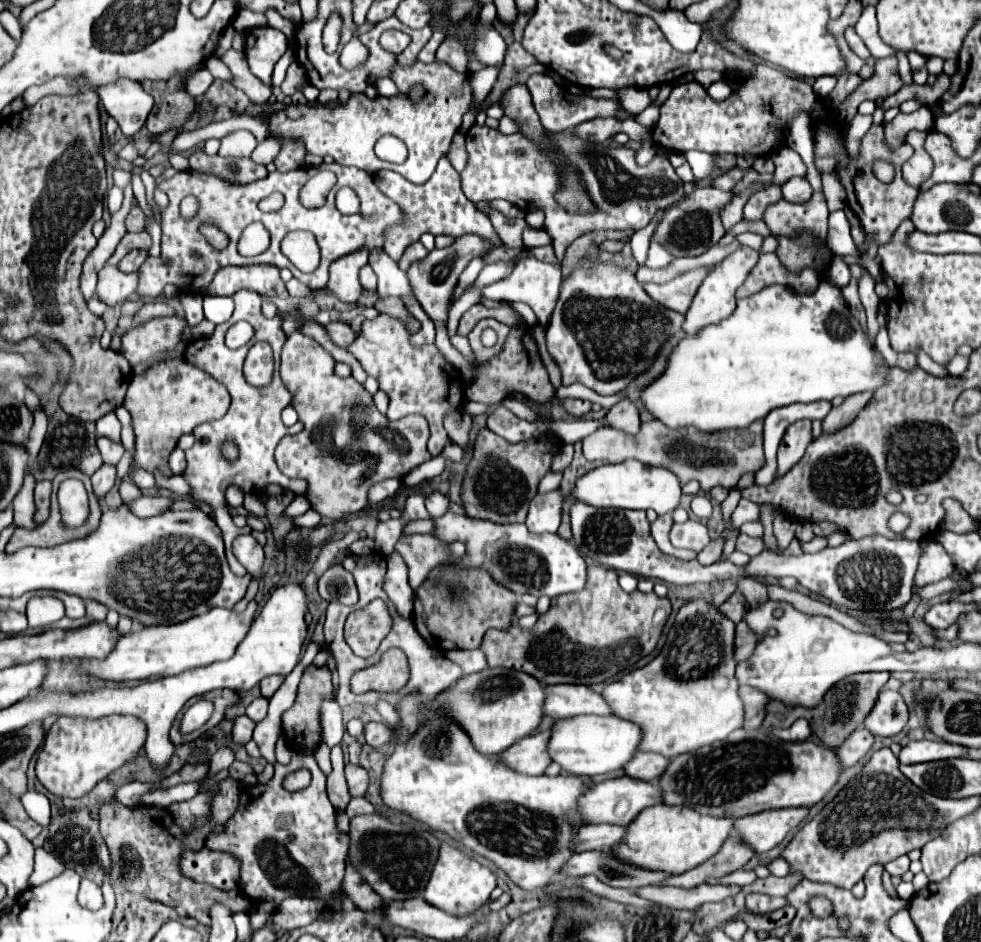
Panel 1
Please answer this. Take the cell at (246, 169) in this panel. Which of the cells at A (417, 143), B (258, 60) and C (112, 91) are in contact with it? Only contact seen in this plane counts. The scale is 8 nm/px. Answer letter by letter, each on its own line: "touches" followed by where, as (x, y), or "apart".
A: touches (257, 162)
B: apart
C: apart

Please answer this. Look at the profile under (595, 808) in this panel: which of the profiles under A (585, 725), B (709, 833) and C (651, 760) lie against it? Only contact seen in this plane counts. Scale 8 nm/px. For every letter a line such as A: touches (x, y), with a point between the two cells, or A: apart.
A: touches (612, 774)
B: touches (641, 810)
C: touches (637, 778)

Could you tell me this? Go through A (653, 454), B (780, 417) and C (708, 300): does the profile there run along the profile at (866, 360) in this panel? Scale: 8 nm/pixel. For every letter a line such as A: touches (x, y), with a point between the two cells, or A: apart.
A: touches (702, 430)
B: touches (796, 402)
C: touches (715, 322)

